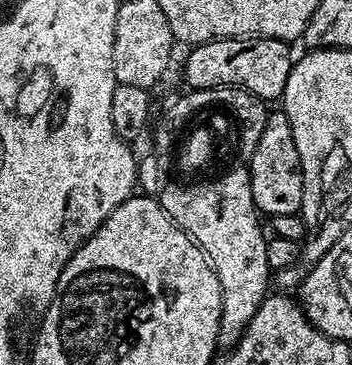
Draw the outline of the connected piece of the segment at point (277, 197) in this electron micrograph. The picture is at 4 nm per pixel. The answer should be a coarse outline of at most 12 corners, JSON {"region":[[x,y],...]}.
{"region":[[271,110],[248,158],[263,216],[298,215],[302,170],[292,125]]}

